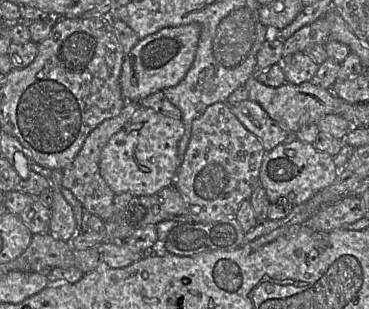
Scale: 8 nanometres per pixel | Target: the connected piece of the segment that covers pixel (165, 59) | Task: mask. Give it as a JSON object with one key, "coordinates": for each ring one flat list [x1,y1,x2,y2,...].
{"coordinates":[[192,23,164,28,139,40,122,64,120,84,127,103,139,103,153,93,176,86,193,64,200,33,200,26]]}

